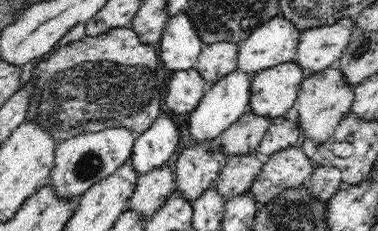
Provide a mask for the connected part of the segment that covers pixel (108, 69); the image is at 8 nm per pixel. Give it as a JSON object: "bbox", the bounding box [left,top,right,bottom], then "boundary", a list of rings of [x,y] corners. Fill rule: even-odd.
{"bbox":[26,25,172,142],"boundary":[[[131,25],[109,30],[97,37],[86,36],[62,47],[33,71],[35,91],[26,119],[43,125],[58,142],[111,127],[131,128],[140,135],[163,115],[161,101],[165,99],[165,85],[171,80],[172,73],[163,64],[158,46],[143,42]]]}

